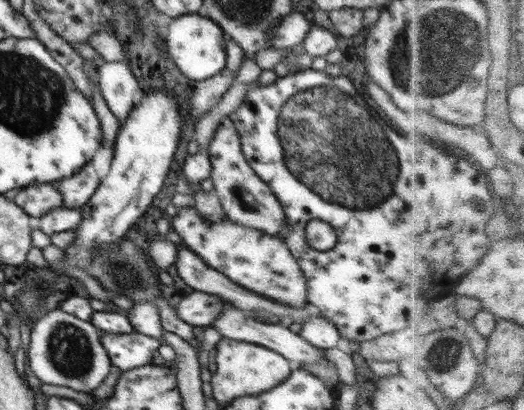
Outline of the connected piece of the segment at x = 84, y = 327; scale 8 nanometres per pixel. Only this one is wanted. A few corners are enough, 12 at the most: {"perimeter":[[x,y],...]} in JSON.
{"perimeter":[[54,302],[34,322],[28,374],[91,393],[112,362],[102,330]]}

